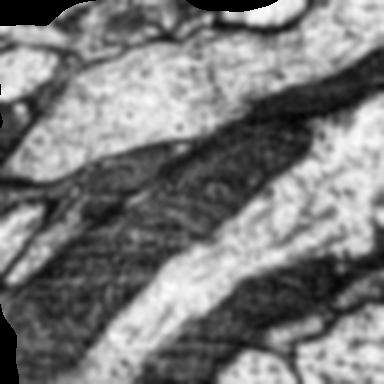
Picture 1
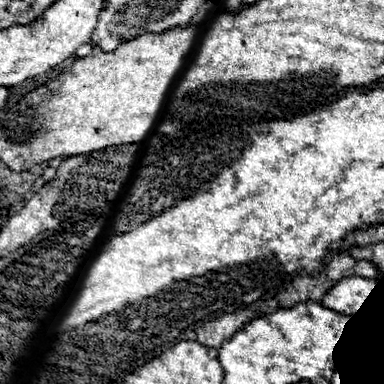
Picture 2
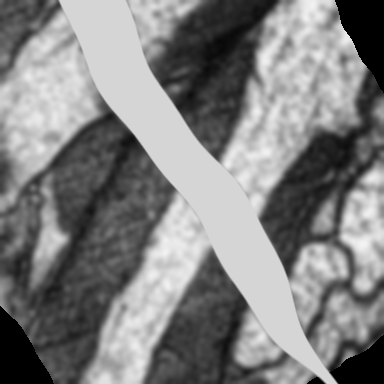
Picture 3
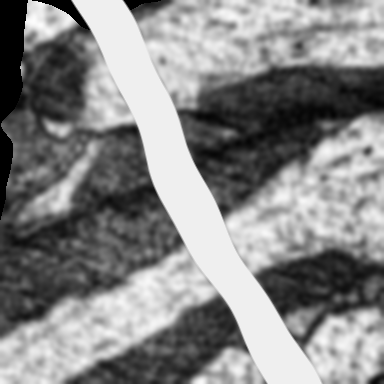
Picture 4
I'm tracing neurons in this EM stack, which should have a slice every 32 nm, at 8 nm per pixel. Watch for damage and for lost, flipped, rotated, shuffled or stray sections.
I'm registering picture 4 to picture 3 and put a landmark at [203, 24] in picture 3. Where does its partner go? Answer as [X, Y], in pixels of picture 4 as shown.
[294, 88]

